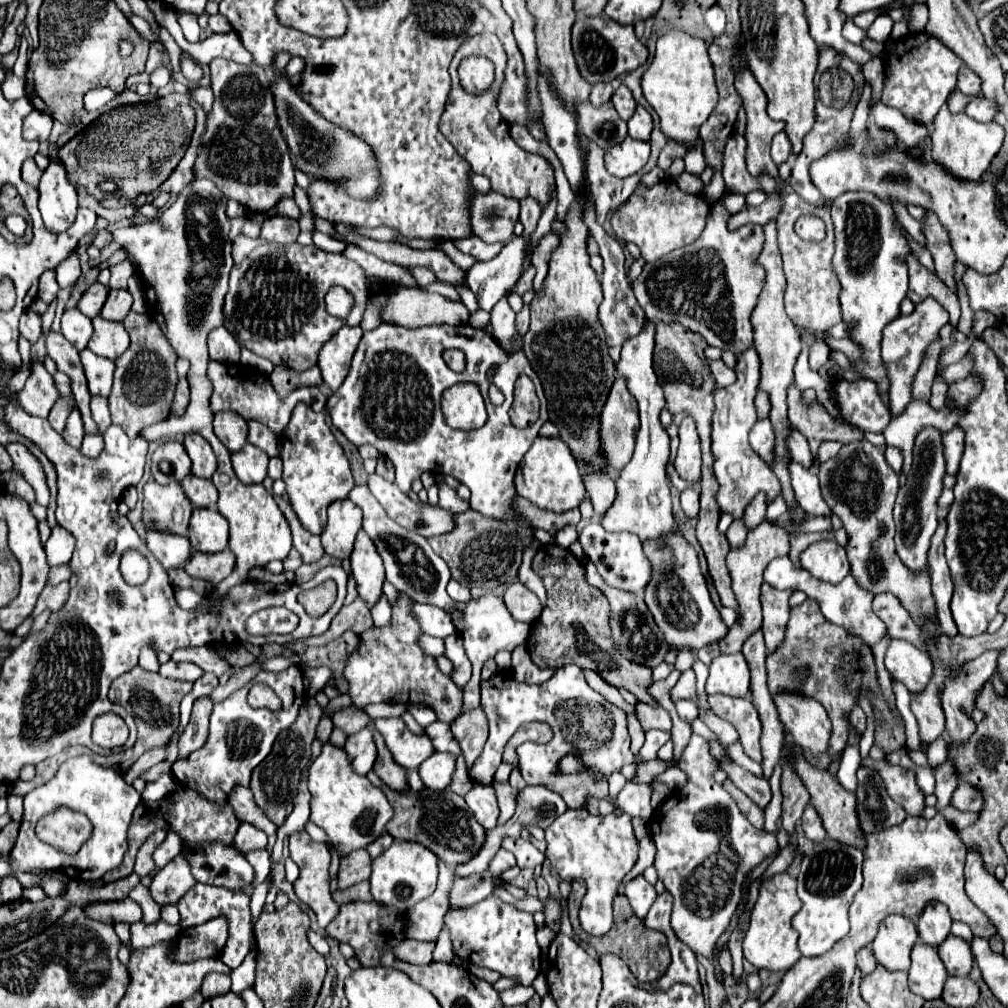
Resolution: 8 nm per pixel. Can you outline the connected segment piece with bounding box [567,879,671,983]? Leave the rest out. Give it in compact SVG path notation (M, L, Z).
M575 879L571 883L571 893L567 897L567 905L569 905L569 919L571 919L571 925L573 925L573 931L579 935L579 939L589 943L597 951L599 957L605 955L605 953L617 953L617 957L621 957L627 963L627 967L631 969L631 973L643 983L651 983L657 977L661 977L665 973L665 969L669 965L669 957L671 957L671 953L667 949L665 935L661 931L655 931L655 929L645 929L645 919L639 919L633 913L625 895L617 895L615 901L613 901L613 927L609 929L609 933L605 933L601 937L585 935L581 925L579 925L579 919L577 919L577 911L579 911L583 893L585 893L583 879Z

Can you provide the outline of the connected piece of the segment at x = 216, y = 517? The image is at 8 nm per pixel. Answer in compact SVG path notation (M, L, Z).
M195 509L189 523L191 547L199 553L219 553L227 547L227 519L217 509Z

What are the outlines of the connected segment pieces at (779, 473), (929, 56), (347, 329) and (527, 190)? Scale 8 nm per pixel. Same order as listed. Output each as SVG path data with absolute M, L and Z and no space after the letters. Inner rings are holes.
M775 221L767 223L765 227L765 245L763 251L759 255L759 263L765 267L767 273L767 283L759 295L759 303L757 309L753 311L753 327L755 327L755 349L757 355L761 359L761 381L759 381L759 391L765 391L769 395L769 403L771 403L771 413L769 419L773 423L775 429L775 449L773 449L773 473L781 483L781 495L785 499L787 511L791 513L793 525L801 525L805 521L805 513L799 507L793 487L791 487L791 475L789 475L789 465L791 465L791 453L787 447L787 435L791 433L791 423L787 419L787 389L793 383L793 367L797 361L797 355L803 349L801 337L797 327L793 325L793 321L787 317L785 307L783 307L783 293L785 293L785 275L783 275L783 265L781 265L781 253L777 247L777 231L775 231Z
M917 33L915 39L901 37L893 41L887 49L881 103L899 109L907 119L919 121L927 127L935 119L937 111L947 101L951 91L955 89L957 71L961 63L963 61L947 45L937 41L929 33Z
M343 325L333 335L333 339L329 339L321 347L317 365L321 369L325 385L331 391L337 391L341 387L341 383L343 383L347 371L349 371L349 363L351 363L351 357L357 349L357 343L359 343L361 335L363 335L363 331L361 331L360 326Z
M481 33L481 35L475 35L473 39L465 41L451 61L451 95L445 105L445 113L441 115L439 129L447 141L453 145L455 151L473 165L475 173L487 175L491 179L493 191L513 197L513 199L533 197L539 203L539 207L545 209L545 205L549 205L549 193L553 193L553 189L555 189L553 167L545 157L531 155L513 141L513 137L509 133L509 123L503 119L503 115L497 109L497 95L501 93L505 65L507 65L505 49L493 33ZM469 55L495 57L495 83L491 85L491 89L487 93L475 95L475 97L471 97L463 91L463 87L459 85L459 77L457 77L457 67L459 67L461 59L465 59Z

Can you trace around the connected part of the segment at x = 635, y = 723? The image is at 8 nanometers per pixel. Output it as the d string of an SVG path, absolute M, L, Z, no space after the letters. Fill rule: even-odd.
M629 713L629 735L631 735L631 751L633 751L635 755L639 755L641 745L643 745L643 735L645 735L645 731L643 731L639 719L637 719L633 713Z

